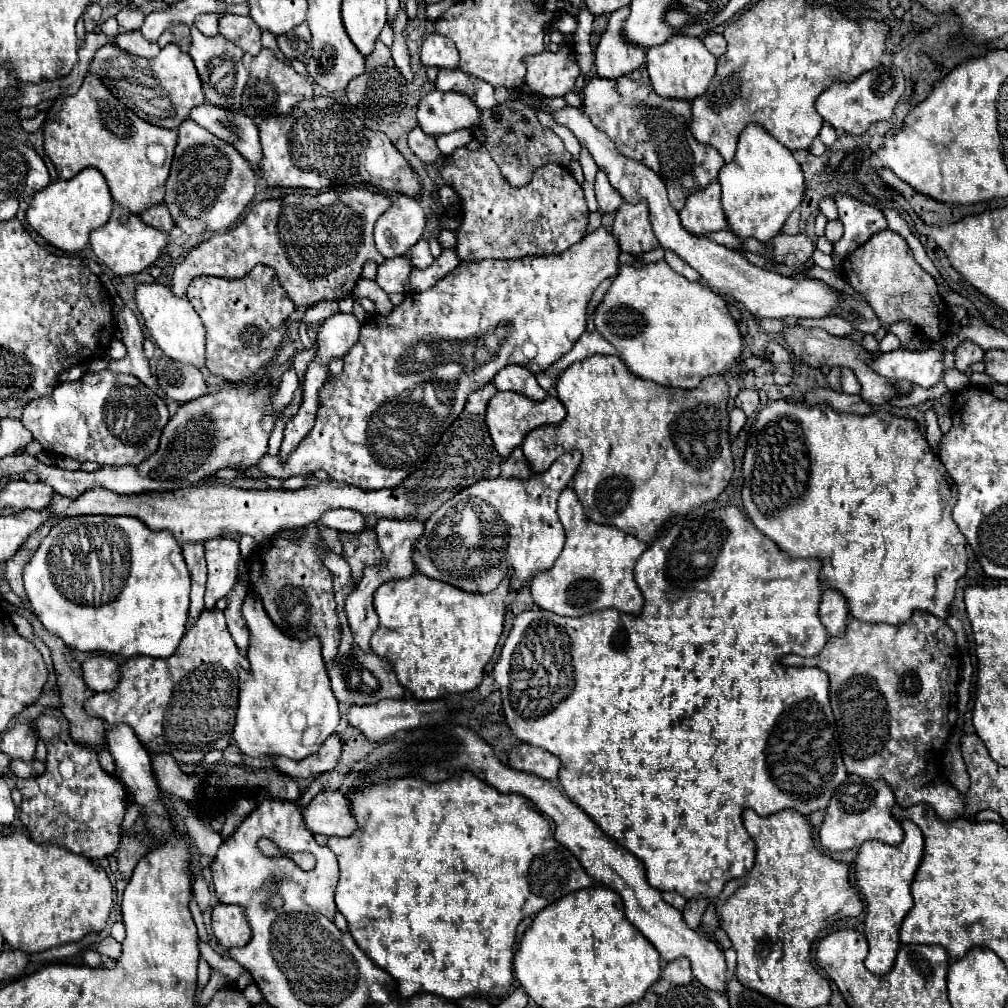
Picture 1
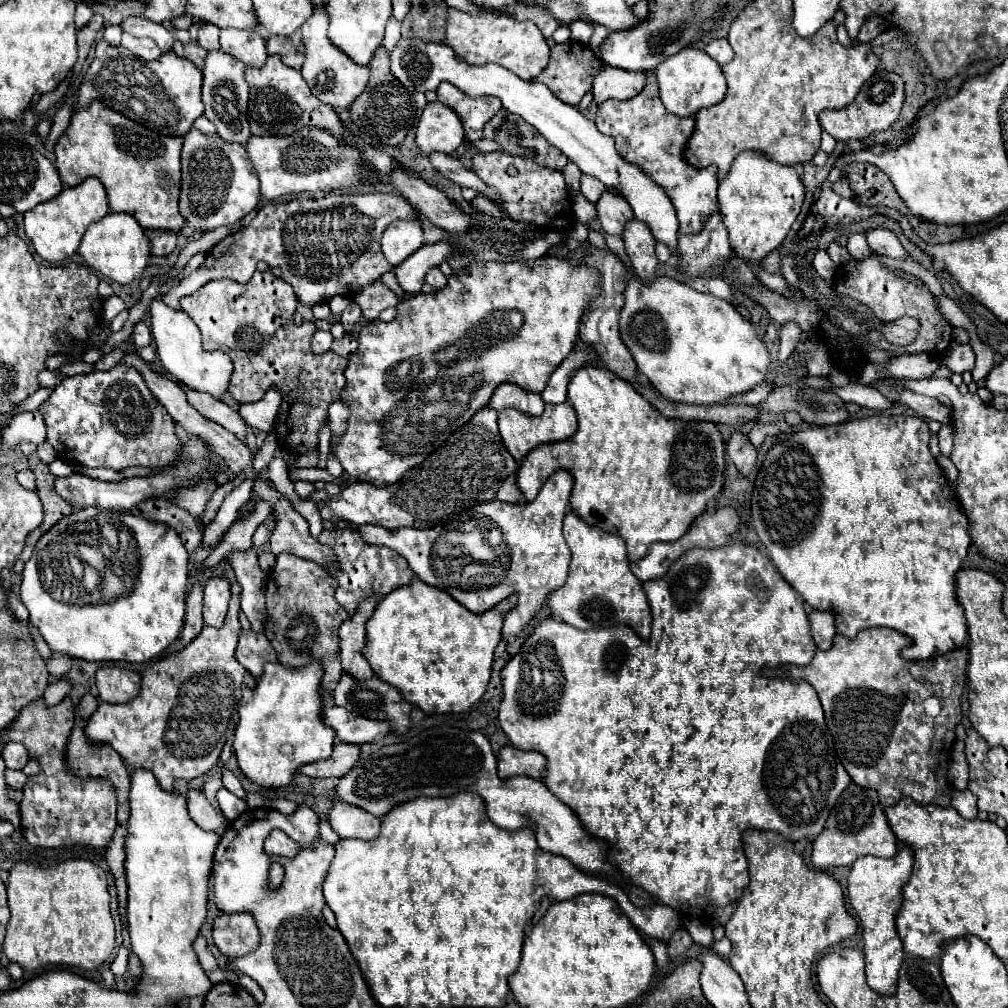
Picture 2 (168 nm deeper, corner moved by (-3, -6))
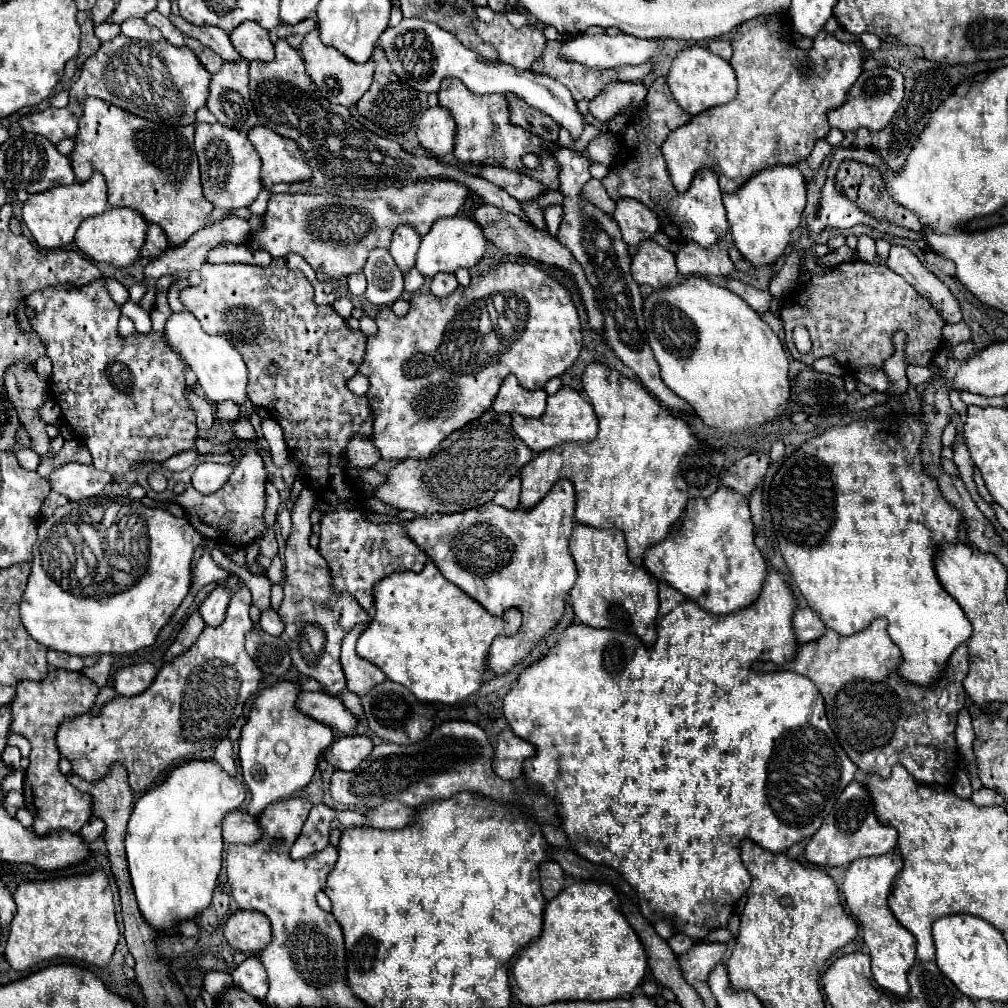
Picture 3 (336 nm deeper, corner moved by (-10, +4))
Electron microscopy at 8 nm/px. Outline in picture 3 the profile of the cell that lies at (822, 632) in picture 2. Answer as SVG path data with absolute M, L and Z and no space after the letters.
M800 608L794 616L794 630L798 640L804 642L812 642L818 640L820 636L824 636L826 632L826 624L820 622L820 616L812 610L812 608Z

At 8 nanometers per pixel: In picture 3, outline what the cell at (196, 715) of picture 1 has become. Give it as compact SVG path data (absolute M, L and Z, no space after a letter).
M242 584L230 600L226 620L216 628L206 626L198 640L192 644L192 648L188 648L184 654L180 654L178 658L174 658L158 670L158 676L148 690L132 698L112 698L102 706L98 716L82 714L76 720L64 720L58 728L56 742L60 754L72 762L72 770L84 780L98 780L108 772L108 764L118 760L128 770L128 782L132 790L144 792L168 766L190 760L208 748L216 748L220 740L226 738L228 730L236 724L236 720L242 716L246 700L260 688L262 672L244 650L244 636L254 628L248 616L250 606L252 594L248 586Z

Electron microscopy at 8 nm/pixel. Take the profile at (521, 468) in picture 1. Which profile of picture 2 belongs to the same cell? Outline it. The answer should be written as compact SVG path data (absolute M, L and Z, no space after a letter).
M509 476L509 478L503 482L503 486L499 488L499 492L497 492L495 498L501 500L501 502L509 502L509 504L523 502L523 496L521 496L521 492L519 492L519 488L517 488L515 476Z

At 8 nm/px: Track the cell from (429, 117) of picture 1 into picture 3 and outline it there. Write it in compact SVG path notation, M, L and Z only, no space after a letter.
M442 106L428 108L418 122L420 144L430 150L436 158L440 158L454 148L454 138L456 122L452 120L452 114Z

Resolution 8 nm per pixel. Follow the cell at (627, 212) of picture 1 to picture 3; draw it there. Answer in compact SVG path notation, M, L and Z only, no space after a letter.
M642 240L632 256L632 276L640 286L666 288L678 276L674 254L654 240Z

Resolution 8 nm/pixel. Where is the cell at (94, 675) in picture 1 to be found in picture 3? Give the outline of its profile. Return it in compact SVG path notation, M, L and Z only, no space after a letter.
M150 662L130 664L116 670L112 686L120 696L136 696L152 684L154 676L156 676L156 666Z

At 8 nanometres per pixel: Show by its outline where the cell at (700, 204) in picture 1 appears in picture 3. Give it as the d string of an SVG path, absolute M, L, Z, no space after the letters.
M724 238L710 248L702 248L696 242L684 242L676 254L676 266L682 276L728 276L734 272L734 262L728 256Z

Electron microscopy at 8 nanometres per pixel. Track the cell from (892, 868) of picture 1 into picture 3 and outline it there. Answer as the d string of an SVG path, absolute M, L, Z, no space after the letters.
M892 850L882 856L860 858L850 864L842 888L844 888L846 906L862 924L864 942L870 950L872 974L874 974L876 984L882 990L904 996L908 992L906 972L914 964L914 958L916 958L916 938L894 918L892 910L888 908L888 896L890 896L894 878L900 870L902 870L902 856L898 850Z

